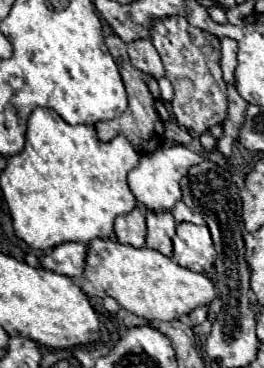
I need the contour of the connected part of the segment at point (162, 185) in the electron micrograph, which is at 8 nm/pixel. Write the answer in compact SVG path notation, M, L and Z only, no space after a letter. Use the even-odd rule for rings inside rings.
M184 145L174 147L158 147L152 153L146 153L140 157L140 163L136 169L128 173L128 185L134 197L144 203L148 209L154 211L170 211L176 201L180 201L180 179L192 167L192 163L200 163L202 155L190 153Z

